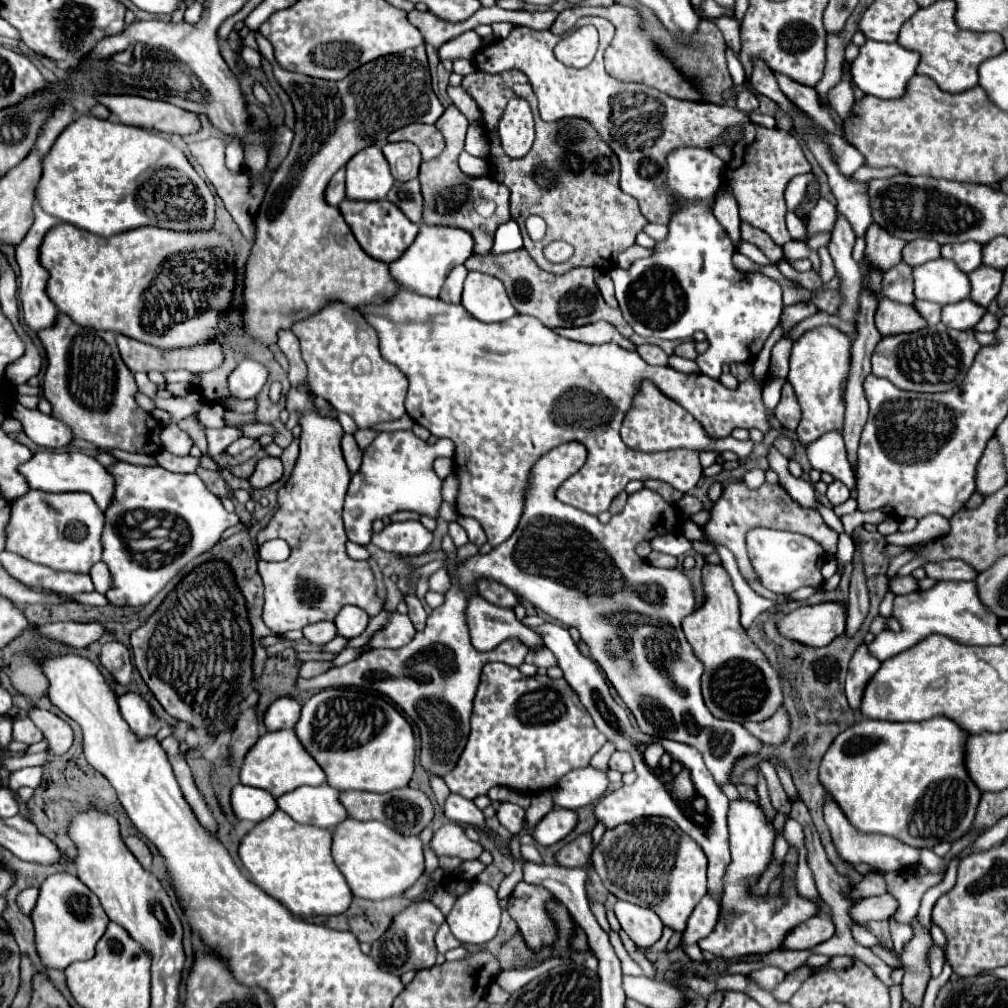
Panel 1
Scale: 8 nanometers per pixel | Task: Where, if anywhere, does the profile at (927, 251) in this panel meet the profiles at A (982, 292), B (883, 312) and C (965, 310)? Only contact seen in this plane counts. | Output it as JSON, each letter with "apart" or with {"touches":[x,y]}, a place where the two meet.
{"A":"apart","B":"apart","C":"apart"}

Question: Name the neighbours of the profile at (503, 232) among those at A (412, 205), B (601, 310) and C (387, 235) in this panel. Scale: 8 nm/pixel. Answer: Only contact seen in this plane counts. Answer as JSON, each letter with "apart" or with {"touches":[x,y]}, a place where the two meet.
{"A":"apart","B":{"touches":[505,252]},"C":"apart"}

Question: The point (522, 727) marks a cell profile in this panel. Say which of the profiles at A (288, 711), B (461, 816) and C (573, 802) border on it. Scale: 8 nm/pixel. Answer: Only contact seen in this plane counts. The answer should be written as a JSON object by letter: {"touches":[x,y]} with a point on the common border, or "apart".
{"A":"apart","B":{"touches":[462,795]},"C":{"touches":[568,772]}}

